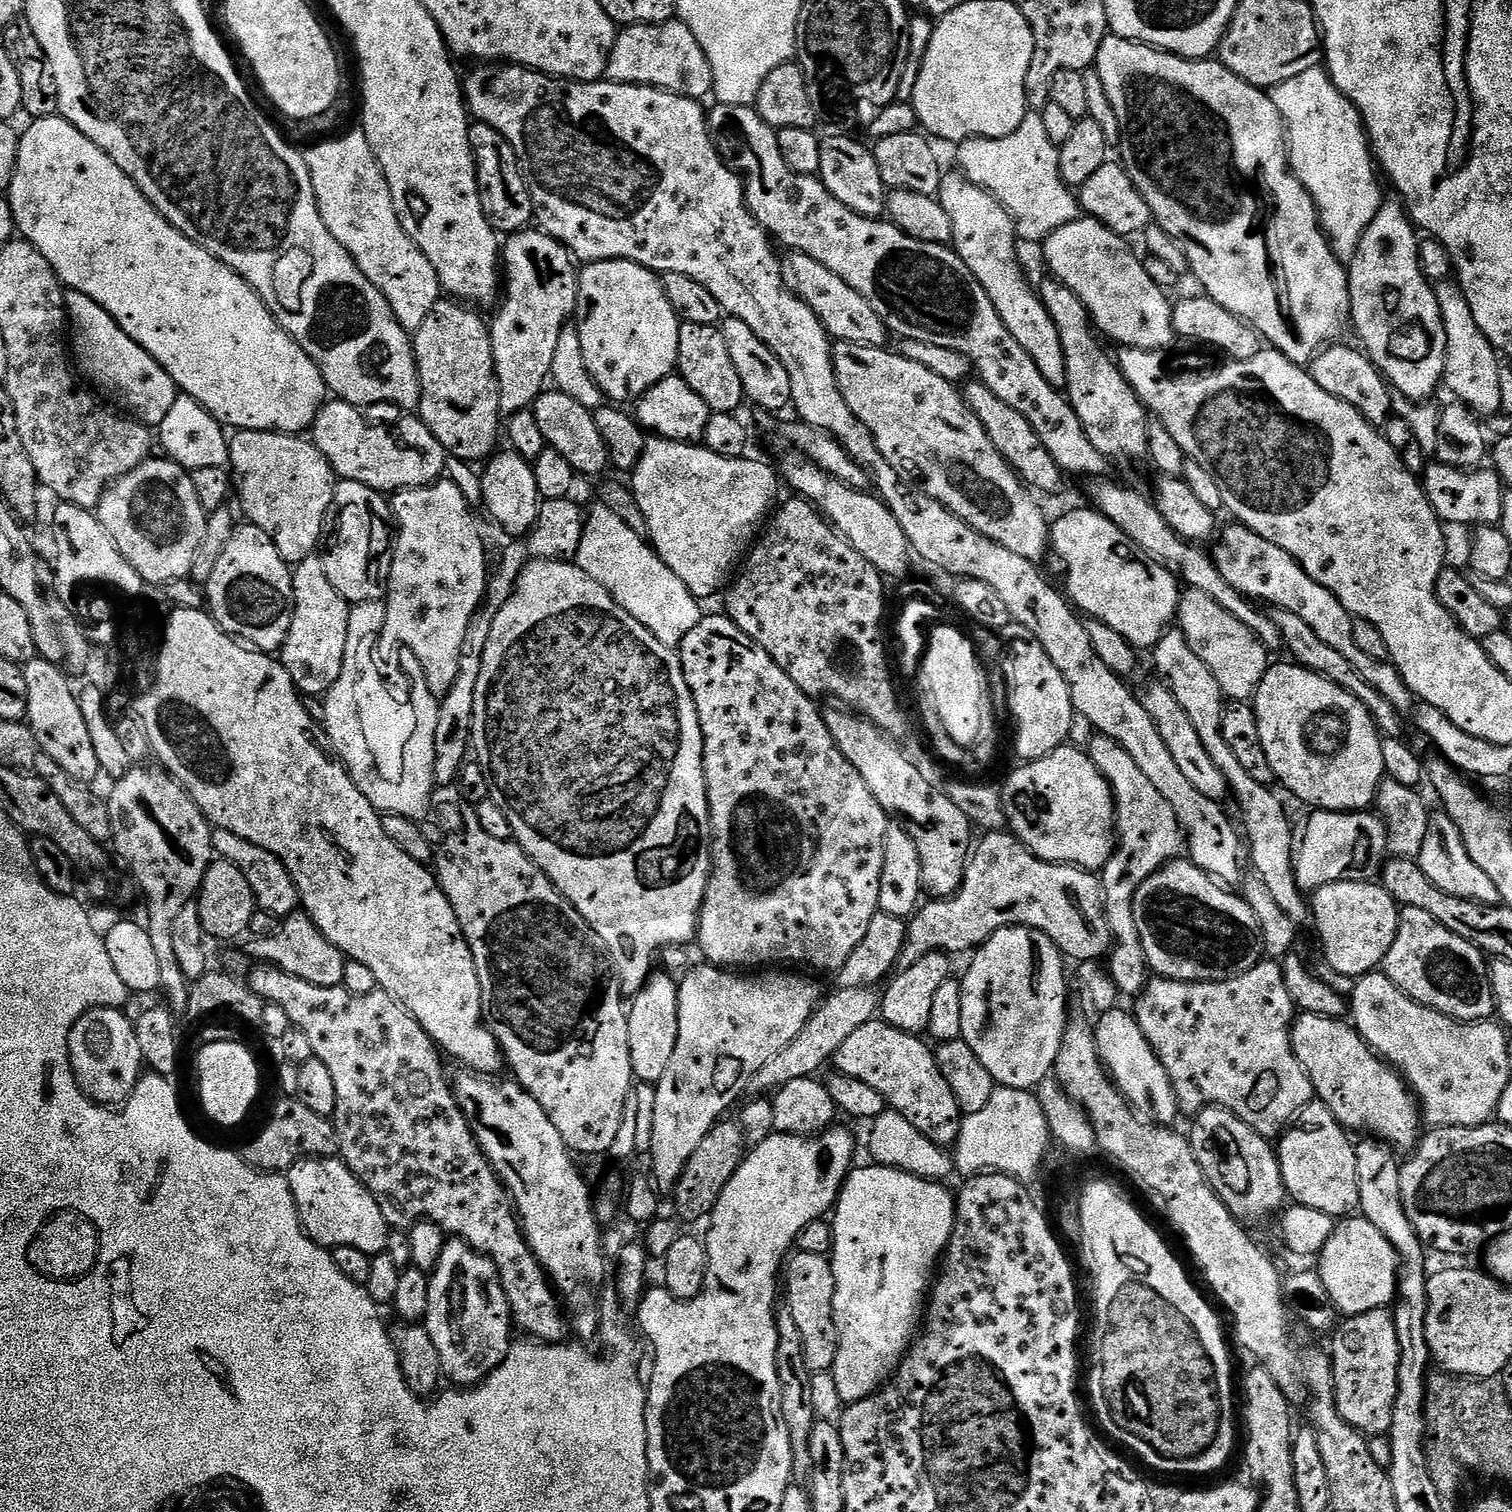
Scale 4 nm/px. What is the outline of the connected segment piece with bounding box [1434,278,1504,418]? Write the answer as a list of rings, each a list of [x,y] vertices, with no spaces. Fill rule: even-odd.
[[[1455,279],[1435,281],[1438,306],[1446,326],[1446,366],[1443,383],[1453,392],[1455,399],[1484,418],[1491,418],[1501,411],[1504,404],[1504,384],[1500,381],[1500,360],[1494,345],[1482,334],[1466,294]]]

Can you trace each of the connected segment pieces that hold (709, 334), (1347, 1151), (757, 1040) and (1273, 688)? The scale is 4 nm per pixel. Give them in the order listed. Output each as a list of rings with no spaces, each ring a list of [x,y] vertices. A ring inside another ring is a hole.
[[[681,323],[676,366],[686,386],[695,390],[712,412],[736,414],[741,411],[740,403],[743,405],[746,400],[742,378],[738,378],[738,370],[734,370],[730,350],[726,350],[726,338],[717,325]]]
[[[1318,1098],[1305,1106],[1298,1117],[1298,1123],[1289,1127],[1279,1137],[1278,1155],[1282,1182],[1285,1193],[1292,1196],[1297,1205],[1310,1210],[1322,1210],[1322,1214],[1330,1214],[1334,1218],[1348,1218],[1360,1207],[1358,1198],[1358,1162],[1356,1161],[1356,1144],[1348,1141],[1349,1133],[1336,1121],[1334,1114]]]
[[[707,962],[701,963],[701,965],[701,968],[689,967],[683,973],[683,975],[685,974],[684,984],[682,980],[682,990],[678,994],[678,1042],[674,1046],[670,1066],[666,1066],[666,1074],[662,1074],[662,1078],[654,1085],[656,1097],[652,1100],[652,1172],[650,1171],[650,1176],[657,1189],[660,1190],[675,1189],[676,1183],[684,1173],[684,1167],[698,1150],[698,1142],[702,1142],[702,1138],[706,1138],[706,1134],[710,1134],[712,1127],[727,1113],[724,1111],[740,1095],[743,1097],[747,1093],[750,1078],[754,1074],[758,1074],[758,1070],[762,1070],[762,1066],[766,1066],[766,1062],[770,1062],[770,1058],[774,1058],[774,1054],[778,1054],[778,1050],[782,1050],[785,1046],[790,1046],[790,1042],[794,1042],[794,1037],[800,1033],[802,1026],[806,1026],[806,1022],[812,1017],[812,1011],[819,1006],[822,999],[822,991],[820,992],[819,986],[810,977],[795,976],[792,973],[795,971],[792,970],[768,970],[765,971],[768,972],[765,976],[756,976],[760,974],[741,974],[739,971],[725,970],[723,967]]]
[[[1295,662],[1288,664],[1273,663],[1268,669],[1268,673],[1262,678],[1262,682],[1256,688],[1254,697],[1254,707],[1256,710],[1256,735],[1260,738],[1260,745],[1274,770],[1276,780],[1284,783],[1298,799],[1304,804],[1313,804],[1311,807],[1325,812],[1359,812],[1367,809],[1375,801],[1376,792],[1380,789],[1380,781],[1385,779],[1384,763],[1382,762],[1382,746],[1384,740],[1382,733],[1376,726],[1376,719],[1370,714],[1370,710],[1354,693],[1347,692],[1342,686],[1338,686],[1334,681],[1328,680],[1325,676],[1319,676],[1317,672],[1312,672],[1308,668],[1301,668]]]

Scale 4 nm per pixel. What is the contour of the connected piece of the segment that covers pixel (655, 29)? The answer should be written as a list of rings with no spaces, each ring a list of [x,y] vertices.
[[[679,18],[667,20],[664,24],[629,24],[621,27],[608,59],[606,76],[613,84],[665,88],[691,100],[703,101],[704,96],[713,95],[710,62],[702,46],[698,46],[698,38],[694,38],[692,31]]]

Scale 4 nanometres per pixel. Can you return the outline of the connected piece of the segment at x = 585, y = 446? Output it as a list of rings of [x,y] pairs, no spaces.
[[[545,390],[536,399],[534,411],[545,445],[554,449],[558,454],[562,454],[577,474],[581,477],[600,475],[603,477],[605,475],[603,472],[609,471],[610,461],[606,442],[602,442],[602,434],[598,434],[593,409],[582,406],[582,402],[574,402],[570,394]]]

